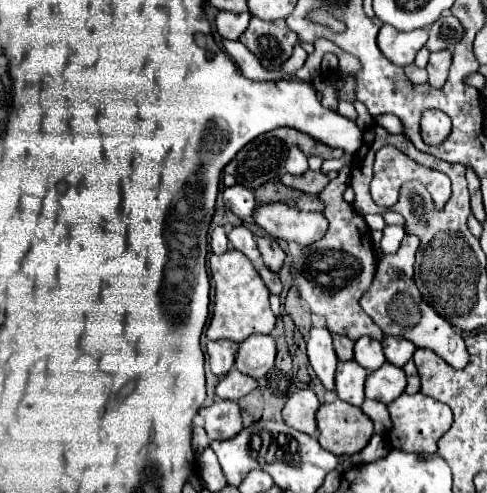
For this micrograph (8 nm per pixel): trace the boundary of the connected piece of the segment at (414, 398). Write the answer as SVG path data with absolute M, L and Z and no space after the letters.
M423 393L415 395L399 395L391 405L387 405L393 429L387 435L387 441L395 449L403 449L409 453L435 453L437 451L437 441L439 437L449 431L453 423L453 413L445 403L439 403L433 397L427 397Z

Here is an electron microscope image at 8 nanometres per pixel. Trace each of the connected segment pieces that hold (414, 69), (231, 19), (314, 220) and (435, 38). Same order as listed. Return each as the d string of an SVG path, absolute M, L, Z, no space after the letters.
M415 63L405 67L405 75L407 75L413 83L425 83L425 81L427 81L427 71L425 71L425 69L419 69Z
M219 11L217 13L217 33L223 39L239 39L241 33L247 29L251 19L251 13L229 13L229 11Z
M275 201L263 203L255 209L253 221L261 225L271 237L311 245L327 231L327 219L321 213L297 209L297 205Z
M447 11L443 13L443 17L439 17L439 21L435 21L431 25L429 31L429 41L427 41L427 49L429 51L441 51L441 49L453 49L455 41L459 41L459 37L463 37L463 27L459 25L459 21Z

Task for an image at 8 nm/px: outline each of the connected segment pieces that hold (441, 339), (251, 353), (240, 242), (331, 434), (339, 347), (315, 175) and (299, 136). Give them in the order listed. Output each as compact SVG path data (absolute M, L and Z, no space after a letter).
M405 235L395 255L383 255L379 259L375 279L367 289L367 293L361 297L361 309L381 327L385 335L405 337L417 347L435 351L453 369L463 369L469 363L469 353L465 349L465 341L461 333L457 333L457 329L451 329L447 321L443 321L433 309L429 309L429 305L419 297L419 291L415 289L413 263L415 263L417 247L419 247L419 239L415 235Z
M251 335L239 345L235 367L253 379L261 379L273 367L273 361L275 339L271 335Z
M243 225L233 227L227 237L229 237L231 247L237 249L237 251L241 251L243 255L247 255L251 261L257 261L261 257L259 255L259 249L255 245L255 235L247 227L243 227Z
M341 399L323 403L317 411L319 445L335 455L359 453L373 435L373 423L359 407Z
M333 335L333 347L335 347L335 353L337 353L337 359L339 361L349 361L353 359L353 341L343 337L343 335Z
M307 171L303 175L285 175L281 181L285 185L295 187L299 191L305 191L309 195L319 195L323 191L323 187L329 183L327 175L321 171Z
M275 129L275 131L269 131L265 135L259 135L257 139L253 139L251 143L247 143L227 165L225 165L225 173L231 173L235 175L237 183L249 187L249 189L255 189L259 185L263 185L265 181L273 179L273 177L279 177L283 175L285 171L285 159L287 159L287 153L291 147L299 147L307 157L309 155L317 155L317 157L323 157L323 159L341 159L343 157L343 151L341 149L327 149L327 145L311 139L311 137L305 137L305 133L299 133L295 129Z

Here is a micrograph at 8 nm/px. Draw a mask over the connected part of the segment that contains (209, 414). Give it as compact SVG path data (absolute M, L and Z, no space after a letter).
M215 401L209 407L203 407L199 415L205 419L205 431L209 439L223 441L239 433L241 425L241 411L235 401Z

